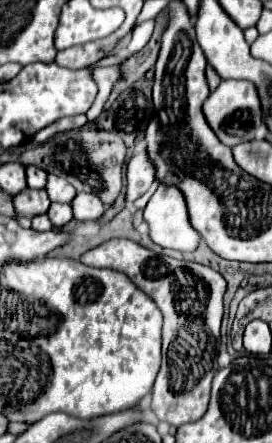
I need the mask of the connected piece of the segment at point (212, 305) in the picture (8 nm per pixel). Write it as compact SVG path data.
M111 239L99 245L83 253L81 263L89 267L111 267L125 273L163 313L163 363L153 385L151 403L157 419L179 427L203 417L209 405L211 381L219 371L219 325L223 317L223 295L227 289L223 275L201 263L155 255L129 239Z

